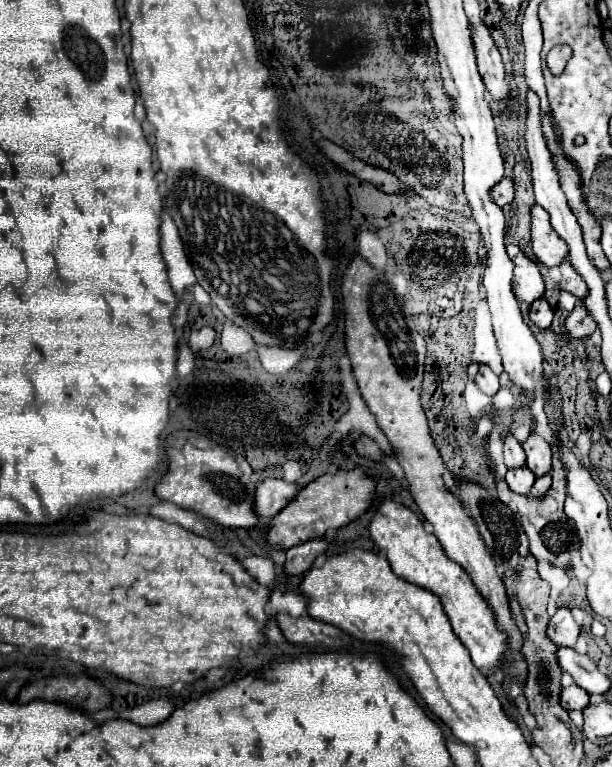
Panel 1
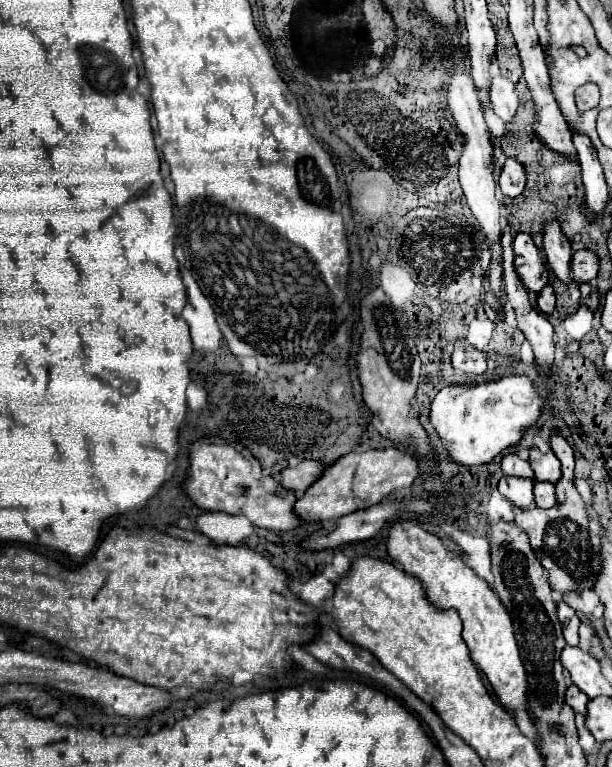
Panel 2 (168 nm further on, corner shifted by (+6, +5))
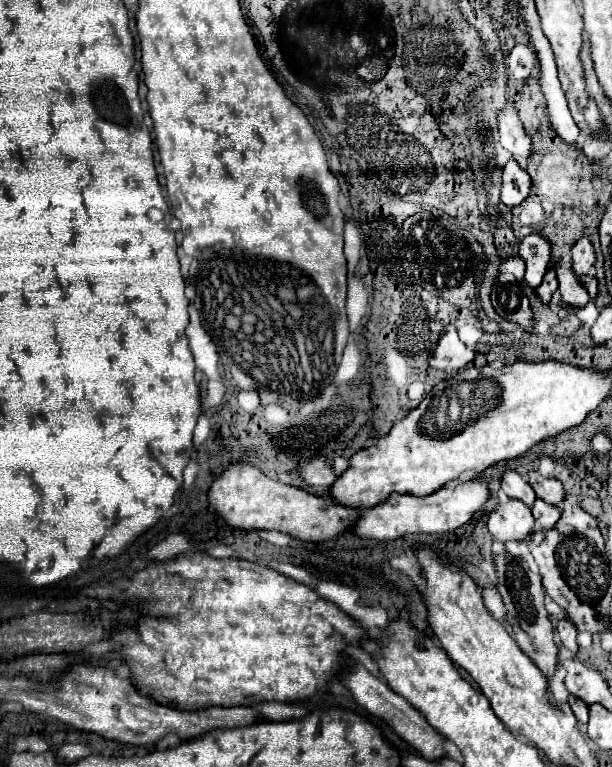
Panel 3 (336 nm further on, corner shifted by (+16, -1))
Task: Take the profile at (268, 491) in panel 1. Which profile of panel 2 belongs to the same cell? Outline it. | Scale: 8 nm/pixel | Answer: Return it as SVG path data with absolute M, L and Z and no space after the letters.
M298 461L288 465L280 471L280 485L284 489L290 489L296 493L296 497L302 497L302 493L322 475L322 463L320 461Z

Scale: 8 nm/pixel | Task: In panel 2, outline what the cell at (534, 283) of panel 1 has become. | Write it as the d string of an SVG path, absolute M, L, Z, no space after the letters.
M518 233L514 237L514 245L512 245L516 259L514 259L514 267L516 273L520 277L520 281L526 285L528 291L542 291L544 285L548 283L548 275L544 275L546 267L544 261L540 257L540 251L536 249L532 237L528 233Z

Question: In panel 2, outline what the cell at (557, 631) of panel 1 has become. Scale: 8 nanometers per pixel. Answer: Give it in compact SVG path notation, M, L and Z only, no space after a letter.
M558 603L558 619L562 623L562 635L566 643L578 645L578 625L580 625L578 615L566 603Z

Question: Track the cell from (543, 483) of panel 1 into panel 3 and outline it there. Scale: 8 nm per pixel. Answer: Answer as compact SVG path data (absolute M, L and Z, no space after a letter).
M536 499L534 507L532 507L532 515L536 519L538 531L550 531L550 527L554 527L560 519L560 511L554 505L544 503L542 499Z

